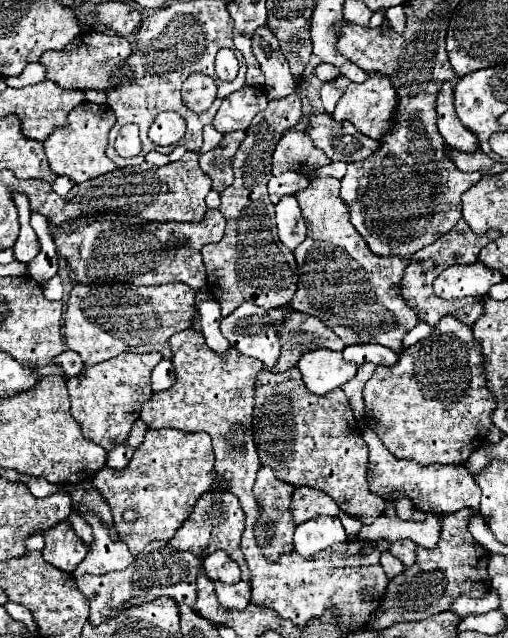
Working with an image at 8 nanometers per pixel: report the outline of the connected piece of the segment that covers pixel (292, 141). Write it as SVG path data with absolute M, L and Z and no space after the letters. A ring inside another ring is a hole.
M288 130L274 150L272 174L280 176L282 172L302 172L306 176L314 172L314 168L326 166L330 162L332 160L326 154L312 146L312 140L306 132Z

